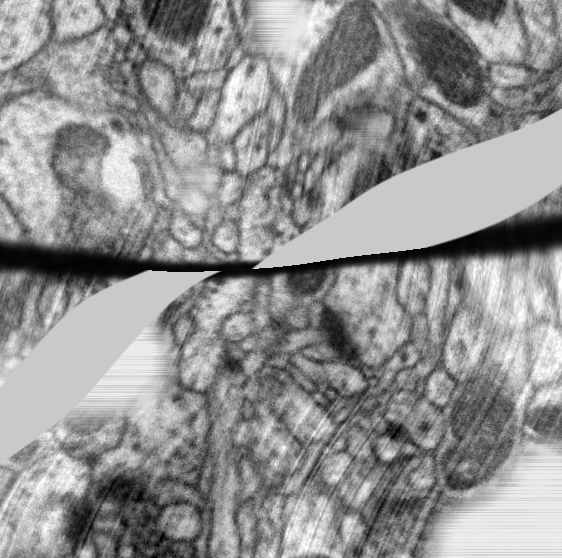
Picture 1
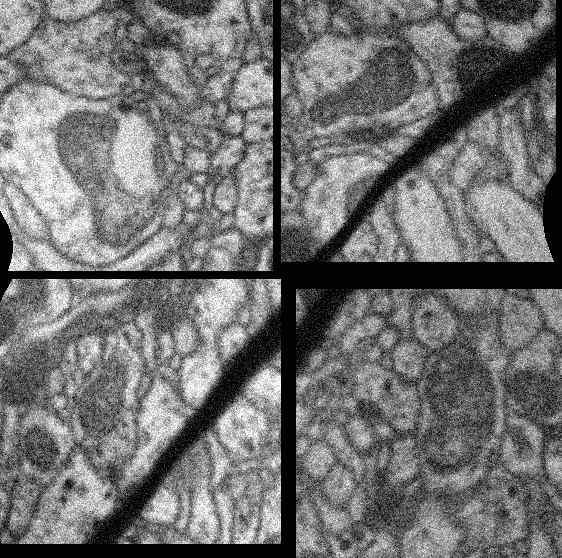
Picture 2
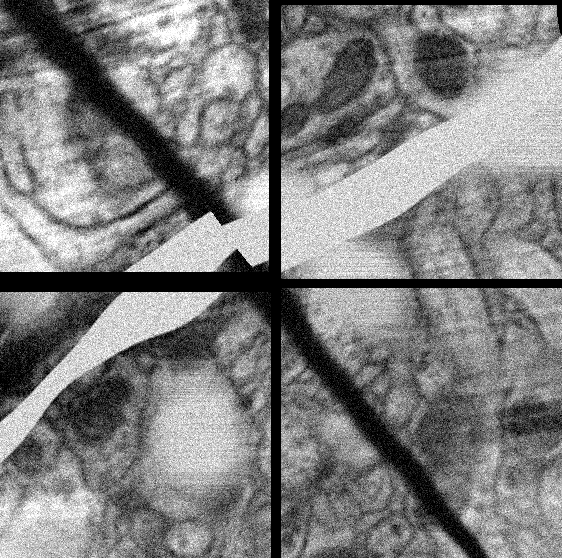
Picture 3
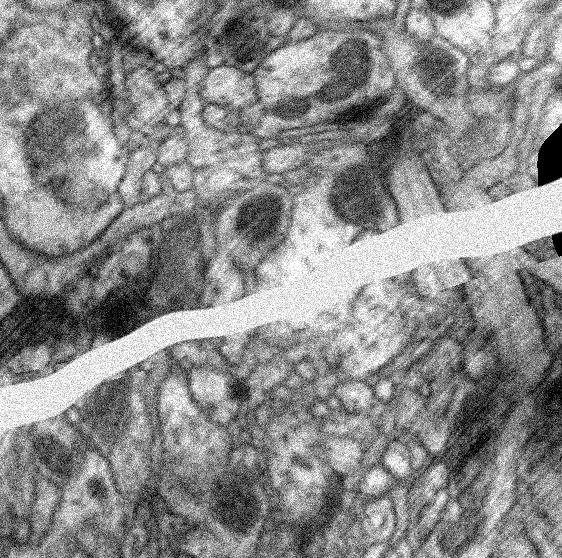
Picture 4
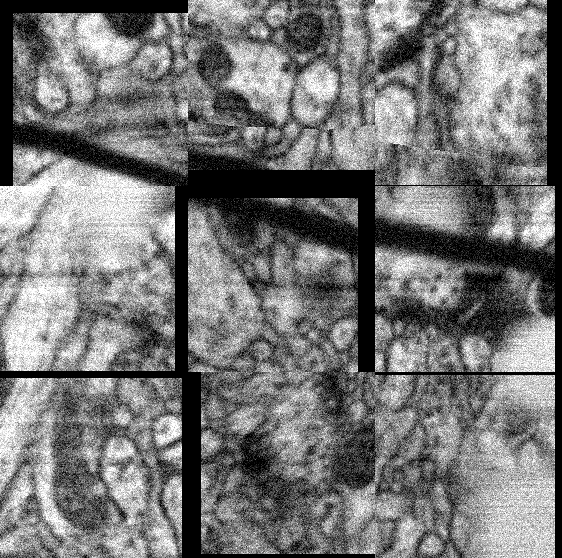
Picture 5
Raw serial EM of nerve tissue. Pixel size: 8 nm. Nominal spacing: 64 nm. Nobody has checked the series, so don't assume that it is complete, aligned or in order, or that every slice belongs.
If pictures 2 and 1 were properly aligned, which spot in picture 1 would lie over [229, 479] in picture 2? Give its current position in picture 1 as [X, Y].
[253, 502]

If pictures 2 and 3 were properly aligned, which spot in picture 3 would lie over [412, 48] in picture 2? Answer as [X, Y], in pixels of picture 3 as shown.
[376, 37]

